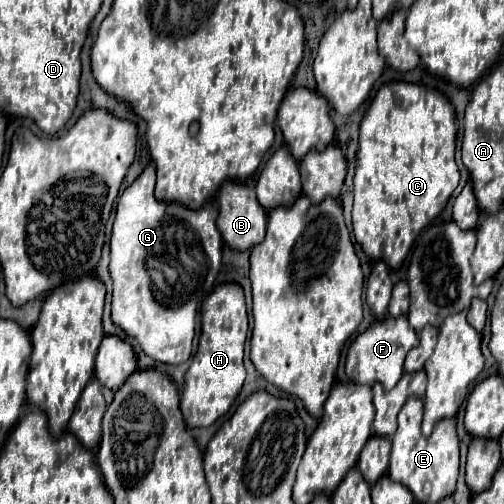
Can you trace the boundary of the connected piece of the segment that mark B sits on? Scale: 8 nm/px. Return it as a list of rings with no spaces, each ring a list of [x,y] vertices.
[[[229,181],[221,187],[219,191],[219,217],[217,217],[217,229],[223,237],[223,241],[233,249],[233,251],[247,251],[253,245],[261,243],[265,239],[265,225],[267,225],[267,213],[261,209],[257,203],[257,197],[253,189]]]

